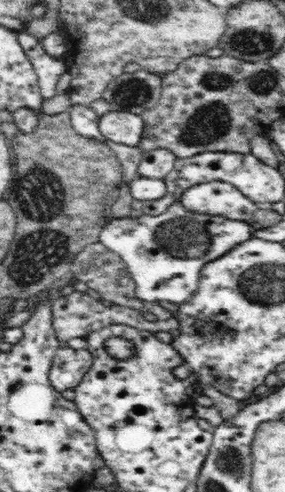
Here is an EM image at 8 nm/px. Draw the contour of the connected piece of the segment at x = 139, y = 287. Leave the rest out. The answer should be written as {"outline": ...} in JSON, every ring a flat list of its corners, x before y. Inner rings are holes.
{"outline":[[177,201,158,216,144,214,140,218,108,221,101,229,99,242,123,260,135,282,138,299,148,302,166,300,182,306,192,300,200,286,204,266,240,245,240,242,246,242,250,234,252,228,246,222,217,215,194,214]]}

